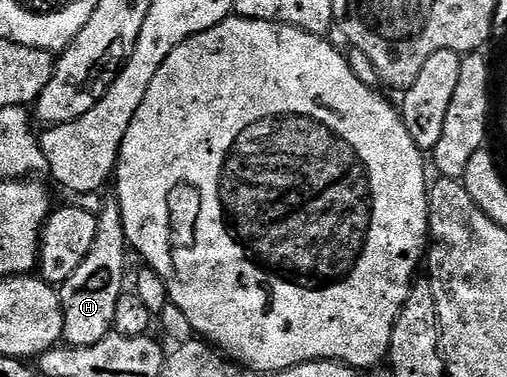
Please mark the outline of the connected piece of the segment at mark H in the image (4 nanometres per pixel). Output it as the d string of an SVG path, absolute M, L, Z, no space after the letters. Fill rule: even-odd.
M109 198L98 208L96 221L98 234L94 238L90 254L86 254L82 266L78 266L78 270L74 270L68 281L58 288L60 305L64 311L62 340L65 345L74 348L94 346L110 335L113 331L114 309L118 306L118 298L126 291L124 271L128 268L130 245L124 233L119 200Z

